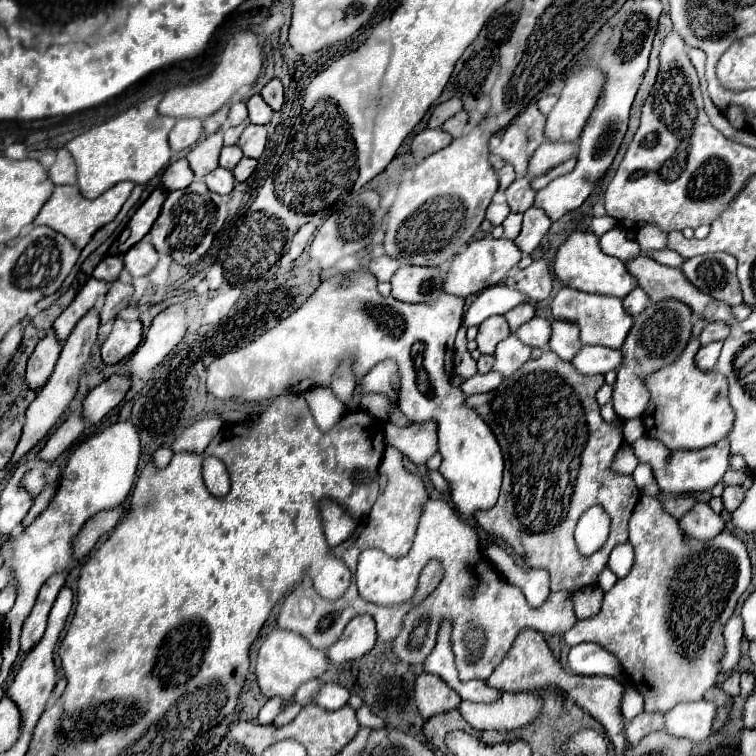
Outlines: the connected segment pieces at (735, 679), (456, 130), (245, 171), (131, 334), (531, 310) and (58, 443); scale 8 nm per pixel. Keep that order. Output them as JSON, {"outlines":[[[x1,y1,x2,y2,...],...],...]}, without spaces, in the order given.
{"outlines":[[[732,672,724,682,722,682,722,690,728,696,738,696,740,694,740,672]],[[458,112,456,116,452,116,448,122,444,122,442,130,450,132,454,138,460,138,464,134,464,126,468,124,468,112]],[[242,158,242,160,238,162,238,166,234,168,234,178,236,178,238,182,244,182,244,180,254,172,254,168,256,168,256,160,254,160,254,158]],[[116,318,110,336,102,344,102,360,106,364,120,362,122,358,130,356,136,350,140,340,142,340,142,322,140,320,128,322,128,320]],[[522,302,516,308,512,308,510,312,506,312,504,316,506,316,508,324,510,324,510,330,516,332,516,328,520,328,524,322,528,322,528,320,532,320,536,316,536,306,530,304,530,302]],[[72,412,56,430,54,434,48,438,46,446,38,452,38,458,40,460,46,460,46,462,52,462,56,460,64,450,68,450,74,440,82,434,82,430,86,428,86,422,82,418,80,412]]]}

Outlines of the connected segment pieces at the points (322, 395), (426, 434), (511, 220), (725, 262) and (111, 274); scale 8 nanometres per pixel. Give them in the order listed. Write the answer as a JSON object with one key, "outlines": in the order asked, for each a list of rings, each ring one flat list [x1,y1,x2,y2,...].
{"outlines":[[[324,386,310,388,308,392,304,392,304,398,322,432,328,432,330,428,334,428,334,424,338,424,338,420,348,412,346,404,338,400,330,388,324,388]],[[388,422,384,432,386,432,386,444,397,448,414,464,424,464,430,456,438,452,436,422,412,424,408,428,398,428]],[[510,214,504,222,502,222,502,228,504,228,504,238,510,238,514,240,518,234,520,234,520,228,522,228,522,214]],[[726,252,694,256,684,260,684,276,702,292,730,306,742,304,742,292,736,278,736,258]],[[108,256,108,258,104,258,104,260,96,266,96,270,92,272,92,278,104,280,104,282,110,284,110,282,114,282,114,280,120,278,122,270,124,270,122,256]]]}

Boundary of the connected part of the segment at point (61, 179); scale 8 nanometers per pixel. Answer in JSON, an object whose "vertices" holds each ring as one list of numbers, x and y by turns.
{"vertices":[[66,148,58,150,58,158,50,166,48,174,54,184,76,184,76,162]]}

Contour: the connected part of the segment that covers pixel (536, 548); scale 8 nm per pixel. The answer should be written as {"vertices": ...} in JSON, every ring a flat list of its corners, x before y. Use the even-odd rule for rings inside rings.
{"vertices":[[546,350,538,360,528,360,518,372,504,378,500,388,508,390,492,390,488,394,474,394,466,398,466,406,474,408,492,428,498,444,502,444,506,460,500,500,494,508,476,512,474,518,488,534,504,538,530,568,546,568,550,572,554,592,570,588,574,594,576,590,598,584,598,576,606,568,612,548,628,542,628,520,638,502,638,488,632,476,610,470,624,436,618,422,604,422,600,416,600,406,594,394,602,384,604,374,580,376,580,372,572,368,572,362,564,362,552,350],[590,506,602,506,612,522,606,544,590,558,584,558,574,546,574,526,564,520,578,520]]}

